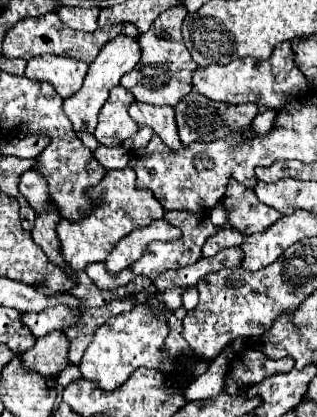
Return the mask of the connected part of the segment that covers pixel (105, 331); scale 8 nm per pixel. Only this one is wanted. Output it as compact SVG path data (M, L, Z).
M146 303L136 305L132 311L120 313L96 329L92 343L84 351L80 373L84 379L96 383L98 389L102 391L118 389L138 367L156 369L166 375L168 373L186 375L188 365L178 365L180 359L170 359L166 355L166 343L164 343L166 335L168 335L166 317L164 315L154 317L154 313Z

